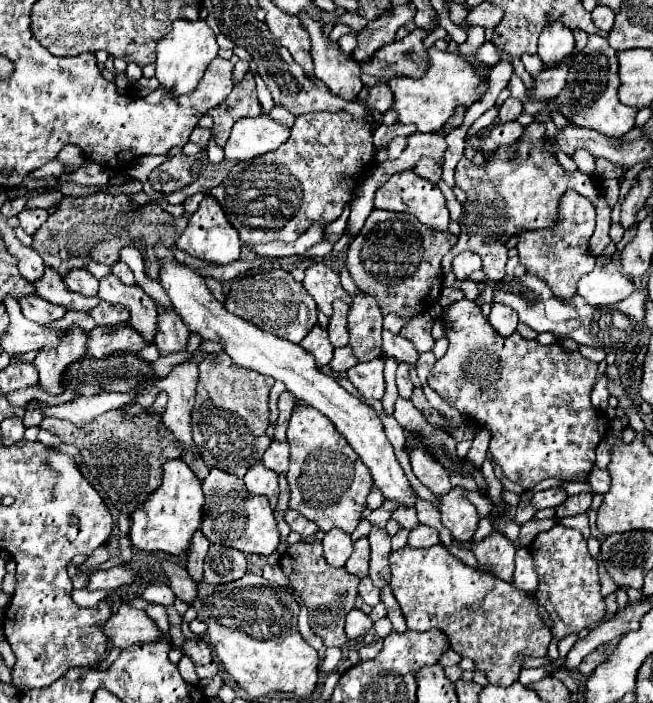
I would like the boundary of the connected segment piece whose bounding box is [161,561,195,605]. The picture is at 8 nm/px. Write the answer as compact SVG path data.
M161 561L161 569L169 577L169 585L175 591L177 599L191 605L191 601L195 601L195 583L187 575L187 571L179 565L173 565L171 561Z

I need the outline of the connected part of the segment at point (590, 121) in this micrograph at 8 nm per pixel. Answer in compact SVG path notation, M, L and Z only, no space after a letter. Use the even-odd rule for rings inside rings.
M589 35L589 43L579 51L571 61L571 73L567 75L567 87L557 95L559 113L573 125L583 129L593 129L603 135L623 137L627 131L635 127L637 109L623 105L617 99L619 89L619 73L617 73L617 55L611 45L599 37Z

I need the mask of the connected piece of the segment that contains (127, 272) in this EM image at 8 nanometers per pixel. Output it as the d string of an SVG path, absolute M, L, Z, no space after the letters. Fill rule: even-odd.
M117 261L117 263L113 265L113 273L115 273L115 277L119 277L119 281L123 281L125 285L135 285L133 271L131 271L123 261Z

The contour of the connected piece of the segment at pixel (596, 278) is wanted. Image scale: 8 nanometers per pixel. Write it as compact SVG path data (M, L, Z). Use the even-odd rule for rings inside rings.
M615 261L595 267L577 283L577 293L587 301L587 305L593 307L619 303L629 297L635 289L635 283L619 273Z

